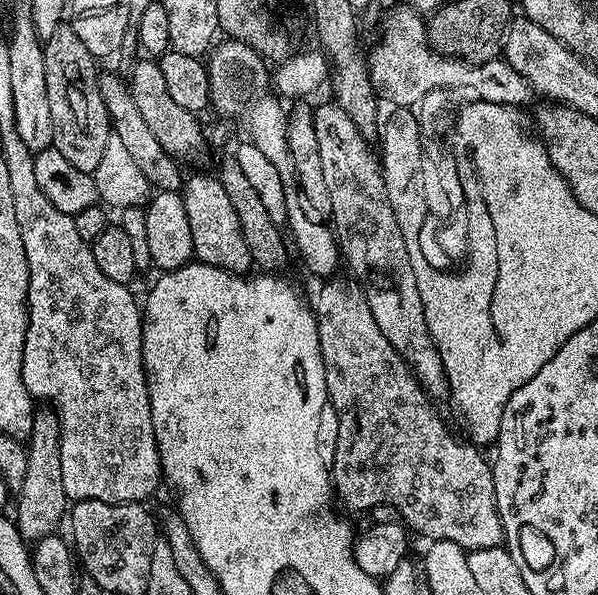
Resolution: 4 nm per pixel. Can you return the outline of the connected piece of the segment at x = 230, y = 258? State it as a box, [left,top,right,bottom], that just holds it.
[183,173,254,276]

